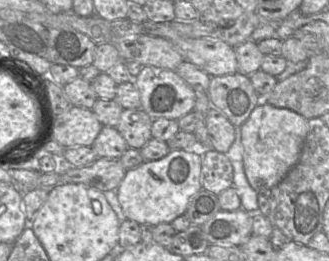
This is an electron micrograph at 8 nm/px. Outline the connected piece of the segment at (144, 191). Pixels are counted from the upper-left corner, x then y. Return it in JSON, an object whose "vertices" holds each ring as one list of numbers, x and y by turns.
{"vertices":[[174,149,157,160,145,161,139,166,126,171,115,190,117,202,126,219,139,225,171,223,186,212,191,198,201,187,202,149]]}

